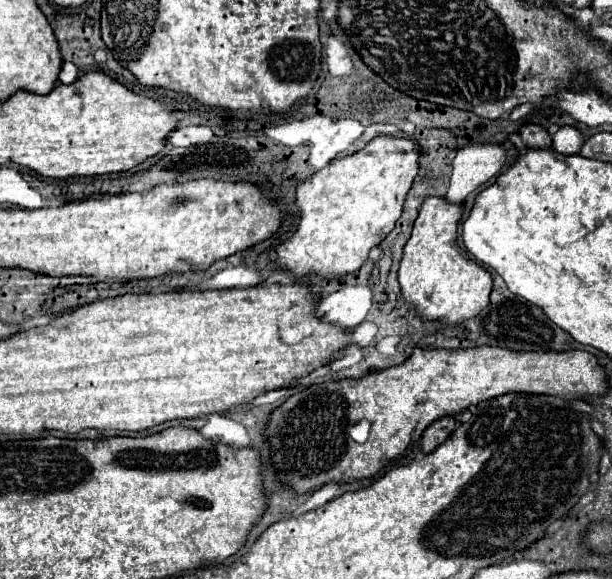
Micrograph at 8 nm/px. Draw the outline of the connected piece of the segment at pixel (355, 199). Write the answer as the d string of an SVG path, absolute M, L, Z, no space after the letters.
M378 136L368 142L360 152L338 158L318 170L312 178L302 182L296 190L296 204L302 210L302 218L296 234L278 246L278 264L292 270L296 276L316 272L324 278L338 278L358 270L366 260L368 252L378 246L394 228L396 220L402 214L406 194L420 168L420 144L416 138L396 138L396 136Z

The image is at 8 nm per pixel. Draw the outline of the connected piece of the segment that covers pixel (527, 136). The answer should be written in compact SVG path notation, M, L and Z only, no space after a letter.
M536 124L524 126L520 130L520 138L524 140L524 144L528 148L544 148L544 150L550 150L552 148L552 136L544 128L540 128Z

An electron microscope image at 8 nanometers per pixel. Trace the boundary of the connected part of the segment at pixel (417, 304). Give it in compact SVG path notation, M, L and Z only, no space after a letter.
M436 196L426 198L414 222L412 236L404 246L398 272L402 296L424 316L424 320L458 324L474 318L490 304L490 272L484 270L474 258L466 256L456 244L456 230L462 212L464 206L460 202L448 202L446 198Z

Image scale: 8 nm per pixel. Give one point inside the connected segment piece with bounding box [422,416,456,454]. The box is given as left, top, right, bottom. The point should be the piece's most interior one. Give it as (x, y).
(437, 432)

